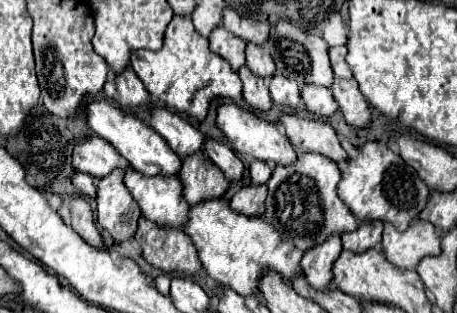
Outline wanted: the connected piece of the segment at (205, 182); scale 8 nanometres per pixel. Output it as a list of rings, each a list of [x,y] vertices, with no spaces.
[[[204,152],[184,156],[178,178],[184,186],[184,196],[190,206],[206,198],[224,196],[228,188],[228,180],[224,172]]]

